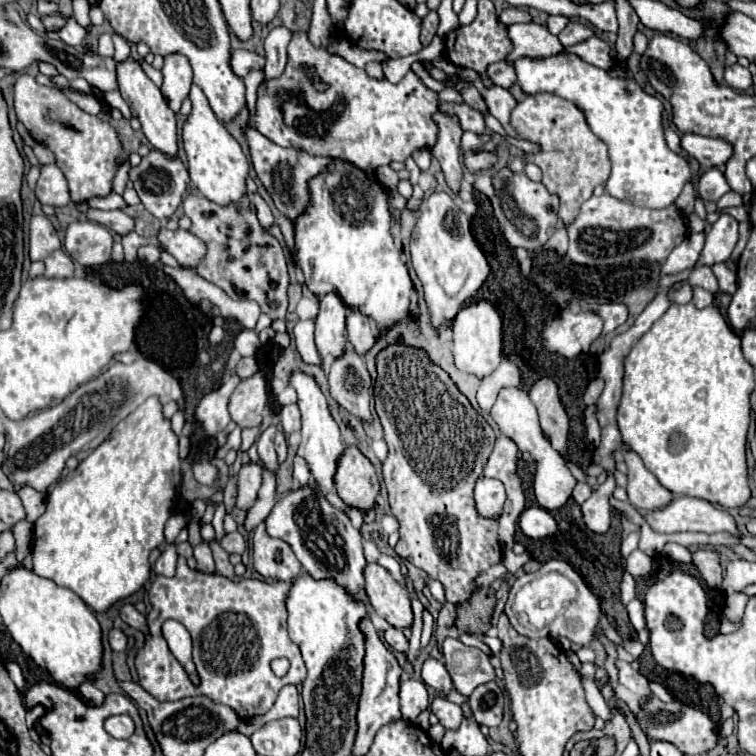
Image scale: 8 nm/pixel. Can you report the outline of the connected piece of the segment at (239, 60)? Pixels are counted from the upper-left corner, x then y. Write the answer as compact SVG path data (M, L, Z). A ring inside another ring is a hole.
M238 49L232 53L232 71L238 77L246 77L250 71L262 69L264 63L266 63L264 55L258 55L258 53L248 51L248 49Z

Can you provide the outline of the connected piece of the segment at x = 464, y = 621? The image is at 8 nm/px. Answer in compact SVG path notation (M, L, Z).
M480 587L462 607L458 607L456 627L470 635L484 635L490 629L496 595L492 587Z

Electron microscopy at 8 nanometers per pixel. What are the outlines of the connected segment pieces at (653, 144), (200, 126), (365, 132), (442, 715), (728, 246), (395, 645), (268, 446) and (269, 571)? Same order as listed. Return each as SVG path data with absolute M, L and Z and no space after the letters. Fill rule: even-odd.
M564 53L546 57L542 61L530 59L530 57L520 57L520 59L516 59L516 75L518 75L516 83L528 95L544 93L544 91L556 93L556 95L576 103L586 113L586 121L588 121L590 129L608 145L608 155L612 161L612 173L610 173L610 179L606 181L608 195L612 195L620 201L632 203L636 207L648 207L648 209L666 209L676 201L676 197L680 195L682 187L692 177L692 173L690 173L688 161L682 159L680 155L676 155L674 151L670 151L664 141L664 127L662 127L664 107L658 97L644 93L634 79L628 79L628 81L614 79L608 75L608 71L588 65L576 55L564 55Z
M200 87L190 89L192 111L182 129L182 143L188 157L190 179L196 189L214 203L226 205L232 201L240 201L246 193L246 177L248 177L248 161L238 145L238 141L226 131L226 127L218 121L214 111L208 105L206 95Z
M296 33L290 41L288 47L288 67L282 73L280 79L272 79L260 85L258 89L258 103L256 103L256 115L254 115L254 127L266 135L270 141L282 145L282 147L294 147L294 149L304 149L310 155L330 155L330 157L340 157L346 159L350 163L354 163L356 167L360 167L362 171L370 173L376 167L388 165L392 161L400 161L404 163L408 159L408 155L412 155L416 149L432 149L438 141L438 125L432 121L432 115L438 111L436 107L436 91L430 91L420 77L416 77L412 71L398 83L398 85L390 85L386 79L372 79L364 73L364 69L358 69L354 65L350 65L348 61L344 61L338 55L330 55L326 49L316 49L308 39L306 33ZM306 67L314 67L318 77L326 83L330 83L330 89L326 89L324 93L314 91L314 87L310 87L310 79L306 79L304 69ZM302 93L302 99L298 101L298 117L294 119L296 127L286 125L284 121L284 103L290 101L292 97L298 97ZM336 103L344 103L344 111L338 113L330 123L326 123L322 119L324 113L332 111L332 107Z
M436 697L432 701L432 713L440 719L440 723L450 729L450 731L456 731L462 723L462 709L454 703L450 703L446 697Z
M720 215L720 219L712 225L706 235L706 245L700 253L696 267L712 267L716 263L724 263L736 247L736 231L738 221L730 219L730 215Z
M388 627L386 631L384 631L384 639L386 639L386 643L392 647L392 649L396 649L396 651L408 651L408 639L404 637L404 633L402 633L402 629L396 629L396 627Z
M268 427L260 433L258 441L256 441L256 447L258 447L258 455L264 463L264 469L274 473L278 471L278 457L276 457L276 451L274 451L274 433L276 433L276 427Z
M260 523L254 529L252 545L254 545L254 569L264 579L292 581L300 575L302 565L298 563L292 547L284 539L270 537L266 533L264 523Z

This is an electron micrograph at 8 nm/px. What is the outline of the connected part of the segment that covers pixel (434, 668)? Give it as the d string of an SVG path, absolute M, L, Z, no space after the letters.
M428 659L424 663L424 667L422 667L422 681L426 685L434 687L438 693L444 693L444 695L448 695L454 689L452 679L450 679L446 667L440 661L436 661L436 659Z

